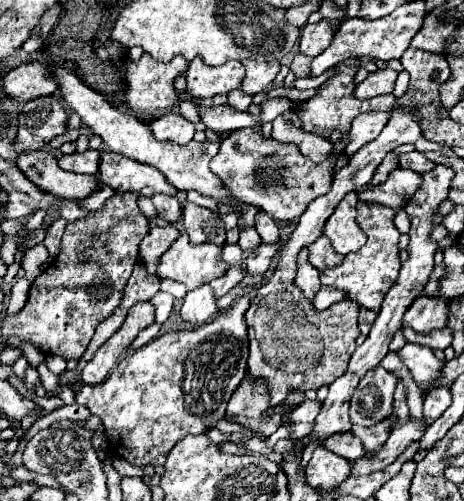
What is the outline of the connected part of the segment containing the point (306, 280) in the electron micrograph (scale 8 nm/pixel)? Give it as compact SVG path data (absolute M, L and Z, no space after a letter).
M308 249L300 251L296 257L296 277L294 277L294 285L302 291L302 295L306 299L314 299L316 291L320 289L320 271L308 261Z

